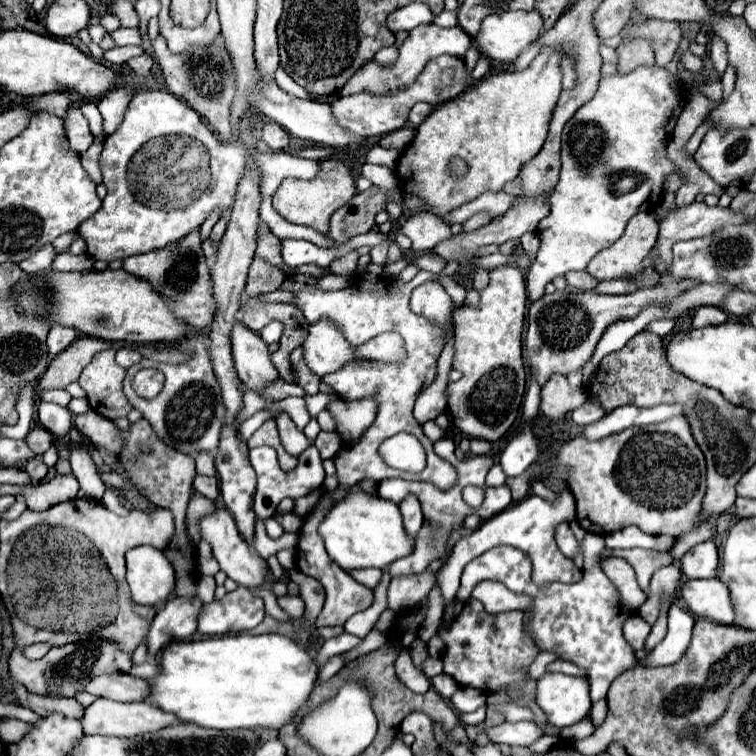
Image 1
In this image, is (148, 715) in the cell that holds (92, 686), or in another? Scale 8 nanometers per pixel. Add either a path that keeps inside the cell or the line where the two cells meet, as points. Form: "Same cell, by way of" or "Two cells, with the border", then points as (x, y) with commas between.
Two cells, with the border (98, 698), (102, 697), (113, 701), (119, 700), (120, 702), (141, 702), (145, 700)

